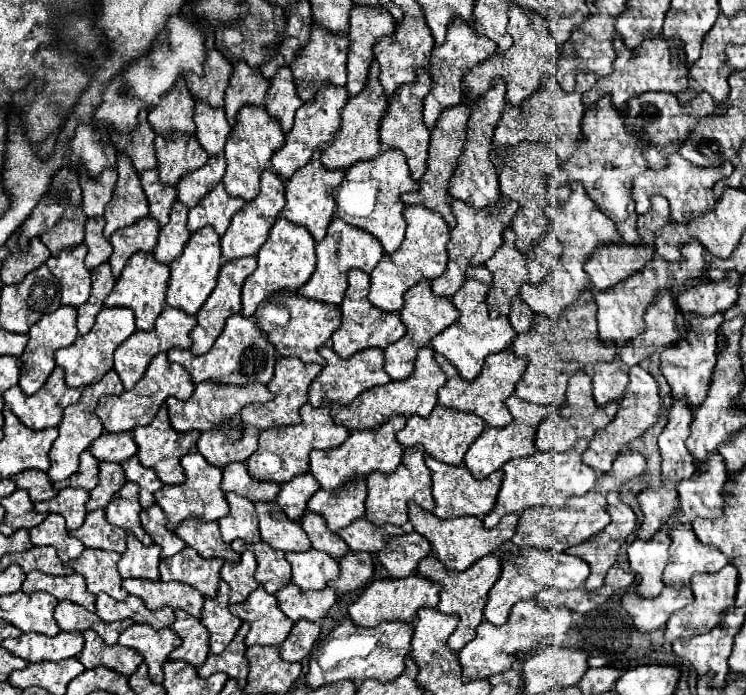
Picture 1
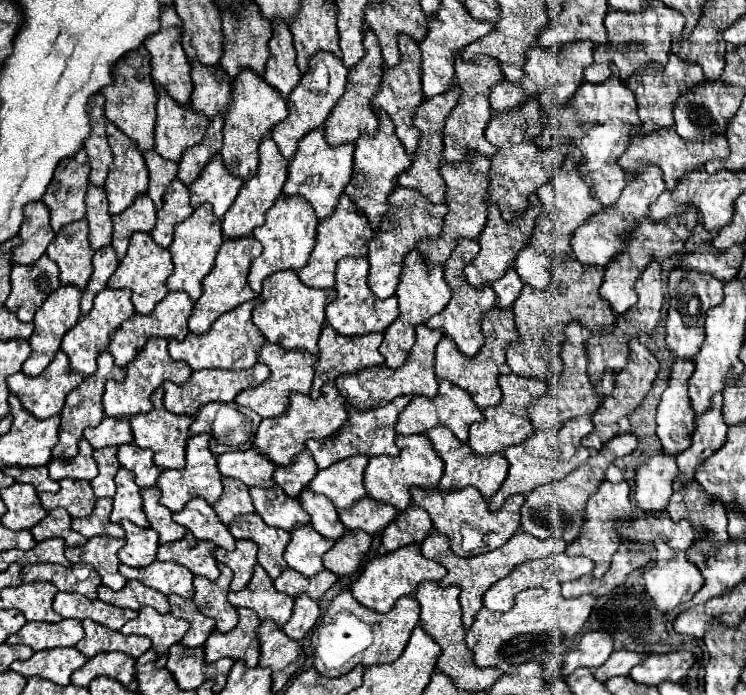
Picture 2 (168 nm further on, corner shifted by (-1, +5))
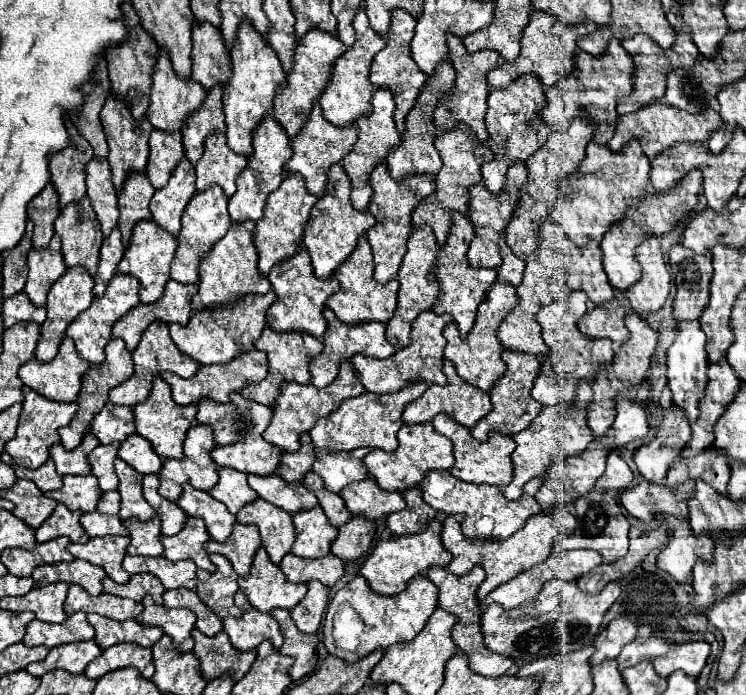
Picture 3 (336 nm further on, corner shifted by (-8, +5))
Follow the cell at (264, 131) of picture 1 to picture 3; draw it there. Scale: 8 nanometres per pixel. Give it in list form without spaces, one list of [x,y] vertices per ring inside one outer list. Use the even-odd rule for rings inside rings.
[[[247,18],[239,24],[237,40],[229,52],[229,58],[231,58],[231,78],[223,86],[223,114],[227,126],[225,136],[233,152],[249,156],[253,150],[251,132],[263,120],[263,116],[271,112],[275,90],[279,84],[285,82],[285,72],[269,42],[251,26]]]

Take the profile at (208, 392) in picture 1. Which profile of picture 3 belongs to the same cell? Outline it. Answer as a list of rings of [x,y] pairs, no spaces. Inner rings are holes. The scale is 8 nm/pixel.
[[[253,348],[251,352],[245,352],[243,356],[237,356],[235,360],[231,360],[231,364],[201,364],[199,370],[191,376],[191,378],[179,378],[175,374],[169,374],[169,372],[163,372],[161,378],[169,384],[171,388],[171,394],[173,394],[173,400],[181,406],[189,406],[189,404],[197,404],[201,398],[211,398],[215,402],[223,402],[227,404],[229,402],[229,392],[239,392],[245,384],[251,384],[251,382],[259,382],[267,376],[267,354]]]

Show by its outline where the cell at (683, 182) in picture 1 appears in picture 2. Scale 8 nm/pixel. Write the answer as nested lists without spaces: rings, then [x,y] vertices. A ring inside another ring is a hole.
[[[662,128],[662,130],[656,130],[650,136],[632,136],[632,142],[628,144],[628,150],[624,152],[624,156],[620,156],[618,164],[630,176],[636,176],[636,174],[644,172],[646,166],[658,166],[664,174],[668,190],[672,192],[672,188],[676,188],[678,180],[682,180],[688,172],[700,172],[700,170],[704,170],[704,164],[708,160],[728,158],[728,152],[730,152],[730,148],[728,148],[726,136],[716,136],[714,140],[704,142],[704,144],[702,142],[684,142],[674,132],[674,128]]]

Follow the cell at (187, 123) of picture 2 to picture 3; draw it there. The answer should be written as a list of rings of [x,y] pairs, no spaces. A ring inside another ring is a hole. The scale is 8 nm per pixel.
[[[159,48],[159,56],[157,56],[157,64],[153,68],[153,86],[151,86],[151,104],[147,110],[147,118],[149,122],[159,128],[159,130],[181,130],[183,126],[183,116],[189,116],[193,110],[197,110],[203,100],[205,100],[207,92],[201,88],[201,84],[197,84],[193,78],[183,80],[181,76],[175,74],[171,60],[165,52],[165,48]]]

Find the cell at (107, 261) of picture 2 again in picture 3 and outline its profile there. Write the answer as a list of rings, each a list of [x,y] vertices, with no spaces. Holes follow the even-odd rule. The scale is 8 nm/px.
[[[115,226],[111,230],[111,234],[103,240],[101,246],[101,256],[99,256],[99,270],[95,276],[95,286],[93,286],[93,294],[95,296],[103,296],[107,282],[111,280],[111,276],[117,272],[117,264],[121,262],[125,252],[125,246],[121,244],[121,232]]]

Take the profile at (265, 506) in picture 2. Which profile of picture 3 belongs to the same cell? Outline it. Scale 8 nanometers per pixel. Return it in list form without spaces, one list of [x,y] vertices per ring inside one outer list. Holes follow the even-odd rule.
[[[249,474],[249,486],[267,502],[283,508],[289,514],[317,506],[317,496],[303,484],[287,484],[279,474],[255,476]]]

